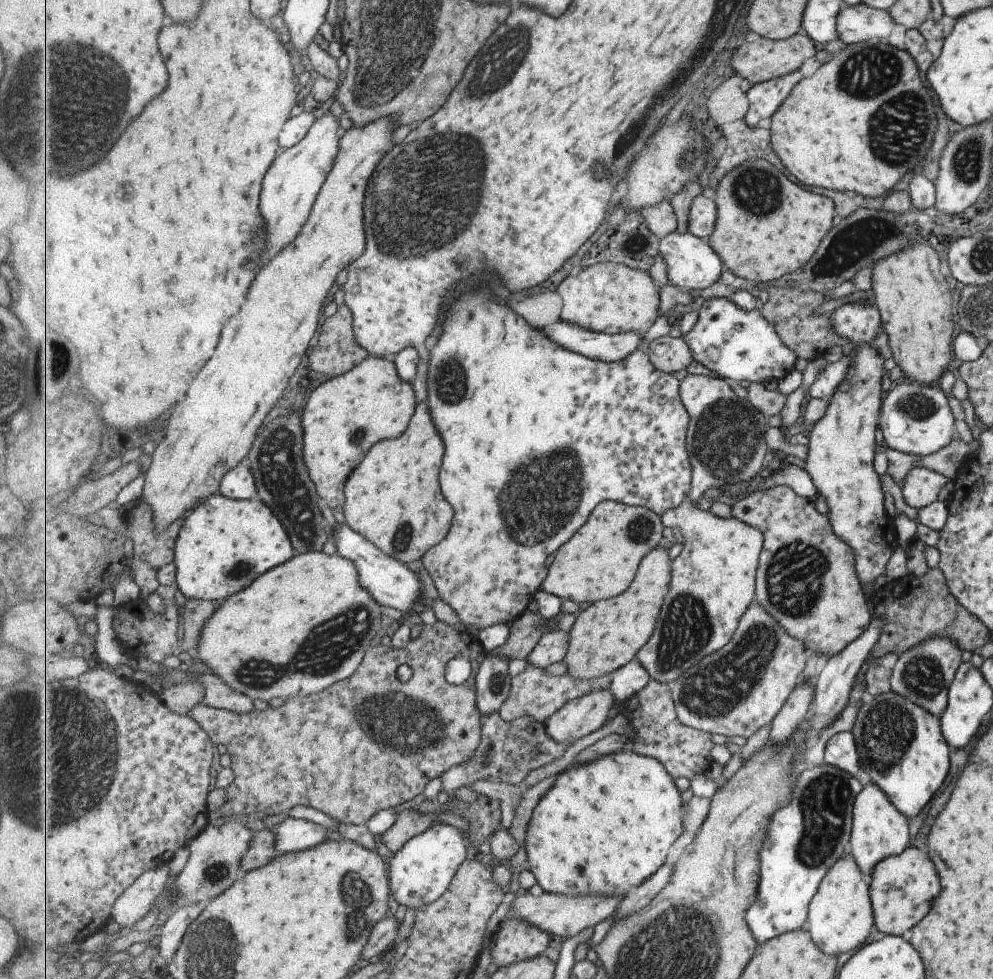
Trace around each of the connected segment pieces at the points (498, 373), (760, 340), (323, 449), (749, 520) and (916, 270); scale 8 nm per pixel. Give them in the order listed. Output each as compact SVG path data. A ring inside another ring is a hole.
M491 294L463 296L447 314L443 338L439 340L432 353L431 350L428 351L429 400L431 408L435 408L435 424L439 424L439 430L447 440L447 460L443 462L441 480L443 492L447 492L447 500L451 500L451 506L455 508L455 524L449 536L439 546L431 548L427 556L423 556L423 564L434 582L439 599L457 613L467 628L473 625L477 630L482 630L493 624L509 625L519 618L529 608L535 592L539 591L543 582L547 580L550 571L550 567L547 567L547 558L581 530L581 526L589 520L591 510L602 502L615 501L629 506L645 507L663 516L665 512L681 506L690 496L694 482L691 456L687 450L690 412L687 412L686 405L681 400L681 381L673 374L655 368L648 351L637 350L625 360L607 362L567 350L553 342L547 334L539 334L537 330L529 328L529 324L521 316L513 314L505 304L495 304Z
M711 298L711 300L702 301L700 305L701 310L701 318L699 318L699 322L697 322L697 326L684 336L684 339L687 341L687 344L690 345L691 352L693 353L694 360L700 362L703 366L708 368L710 371L715 372L721 377L725 379L729 379L731 382L745 382L745 380L749 380L750 383L761 383L761 382L771 382L771 380L783 380L789 372L793 372L795 370L795 364L797 364L798 356L781 340L779 333L776 331L774 324L771 324L770 321L763 316L763 313L760 311L760 306L755 308L752 311L745 312L743 308L739 308L735 302L731 302L728 298Z
M369 357L347 374L321 383L310 394L303 418L303 454L323 505L330 508L346 503L346 484L351 472L363 462L371 446L385 438L405 434L418 407L413 386L405 382L394 361Z
M781 485L771 487L767 492L749 493L748 497L732 505L735 517L749 526L761 528L765 534L755 601L787 630L789 636L799 638L803 646L809 648L809 654L815 652L831 657L865 632L871 620L871 610L861 591L853 550L849 544L833 536L835 532L831 528L830 518L817 512L812 500L799 496L790 486Z
M911 240L903 250L879 258L871 268L872 302L881 318L891 356L902 376L932 385L951 360L951 292L937 252L925 240Z

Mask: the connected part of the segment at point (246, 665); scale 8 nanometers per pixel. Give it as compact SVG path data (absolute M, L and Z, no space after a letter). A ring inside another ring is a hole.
M307 551L293 557L289 562L266 572L259 580L255 580L255 584L251 584L251 588L238 592L237 595L227 598L227 600L220 604L217 610L201 626L199 641L194 653L198 655L198 660L213 674L217 674L221 680L225 680L229 686L232 686L237 692L241 692L241 694L245 694L245 696L249 696L253 700L260 699L265 700L265 702L273 700L273 698L288 700L295 696L314 696L318 692L331 688L333 684L337 684L353 676L359 666L361 666L363 659L365 659L366 652L369 651L372 644L383 633L386 624L387 619L383 615L383 605L379 604L369 594L367 588L361 586L361 580L357 576L357 566L355 566L353 560L343 558L343 556L339 556L337 553L329 556L325 552Z

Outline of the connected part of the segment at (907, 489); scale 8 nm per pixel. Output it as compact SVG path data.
M913 467L902 480L900 485L904 502L913 508L923 508L931 504L937 498L939 490L949 478L941 476L940 472L935 472L928 467Z

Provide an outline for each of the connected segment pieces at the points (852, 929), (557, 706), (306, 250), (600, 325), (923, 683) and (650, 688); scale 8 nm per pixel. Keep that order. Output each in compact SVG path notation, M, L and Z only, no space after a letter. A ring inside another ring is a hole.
M849 854L841 856L821 878L811 897L805 928L821 952L837 956L847 950L855 950L865 942L873 926L873 912L869 902L869 885L863 880L862 871Z
M526 665L526 669L512 678L512 690L509 699L503 704L500 714L509 722L517 722L524 717L532 717L539 722L546 723L556 712L565 707L573 699L581 698L595 690L607 690L611 688L611 674L589 680L573 678L571 674L565 673L560 676L549 674L544 668Z
M379 118L365 126L354 124L343 132L331 176L327 178L323 192L319 192L315 208L307 224L303 226L303 232L283 252L279 252L271 262L263 266L263 270L259 272L259 280L255 280L255 288L251 288L251 296L247 296L243 308L239 308L239 312L227 322L227 328L223 330L223 340L219 342L219 352L215 352L211 364L203 368L201 382L205 388L191 388L187 400L179 404L179 408L175 408L175 412L171 414L169 430L157 443L140 496L140 500L147 502L153 510L157 532L165 532L179 518L185 519L202 501L220 491L220 484L227 472L239 466L241 460L250 455L257 432L263 426L269 410L283 396L291 382L291 376L303 362L311 340L319 330L323 308L331 298L331 286L335 284L343 268L365 252L365 188L377 162L393 148L389 122L389 118Z
M607 262L585 266L576 276L568 276L557 287L564 307L560 320L581 325L583 330L609 333L641 332L655 324L661 305L660 288L649 271L636 269L625 263Z
M933 636L901 652L891 666L890 690L937 717L945 710L947 690L961 662L961 648L949 638Z
M651 680L641 692L637 692L633 699L624 707L623 715L629 720L635 735L632 742L627 744L630 752L651 756L666 765L671 776L677 778L695 778L703 770L711 766L711 750L713 750L713 736L695 727L683 724L679 720L677 705L673 700L670 684Z

